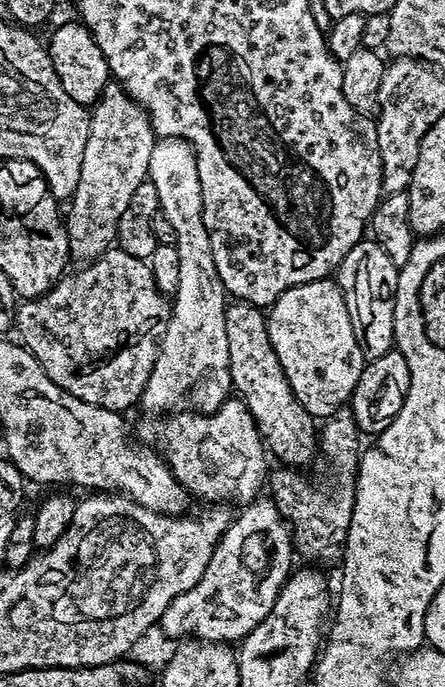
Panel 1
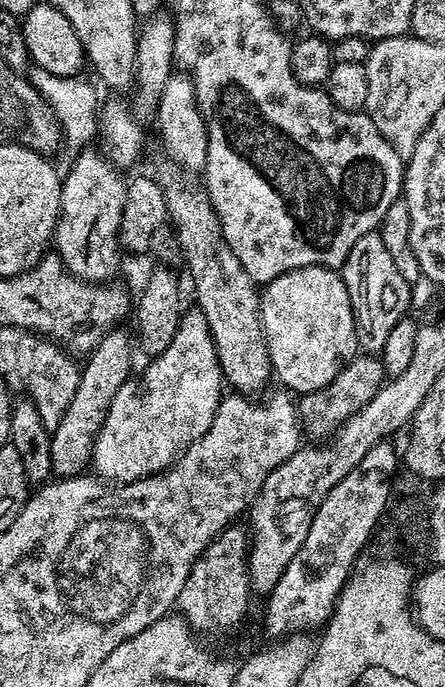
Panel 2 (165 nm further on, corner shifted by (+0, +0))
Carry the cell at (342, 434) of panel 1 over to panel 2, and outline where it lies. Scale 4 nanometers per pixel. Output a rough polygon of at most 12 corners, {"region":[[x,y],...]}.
{"region":[[376,354],[296,404],[309,441],[332,438],[386,383]]}

